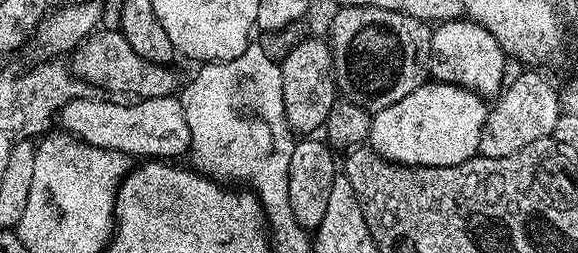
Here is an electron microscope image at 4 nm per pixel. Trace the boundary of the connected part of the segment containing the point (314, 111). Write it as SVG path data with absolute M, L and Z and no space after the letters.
M319 37L297 42L281 57L279 70L283 76L283 114L292 134L311 135L318 125L319 128L326 126L329 111L337 99L330 44Z

